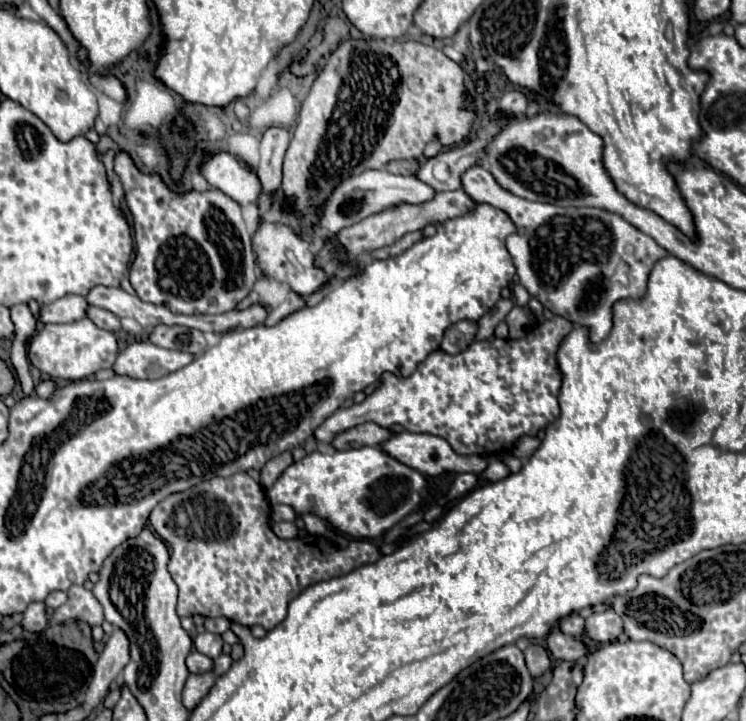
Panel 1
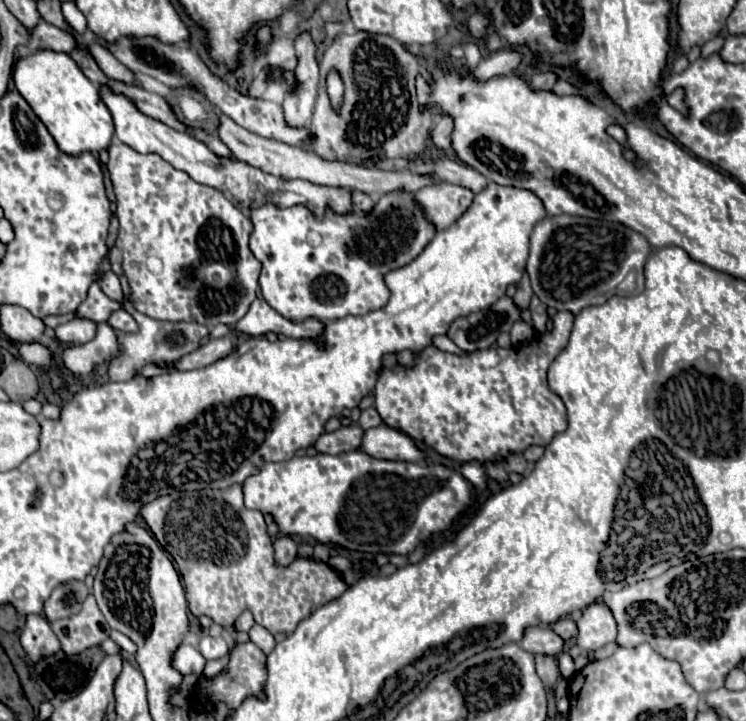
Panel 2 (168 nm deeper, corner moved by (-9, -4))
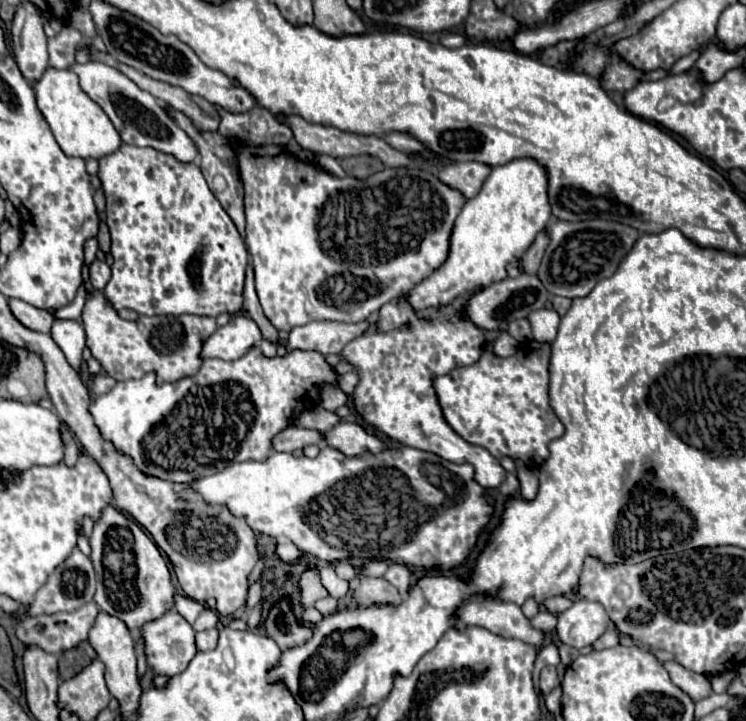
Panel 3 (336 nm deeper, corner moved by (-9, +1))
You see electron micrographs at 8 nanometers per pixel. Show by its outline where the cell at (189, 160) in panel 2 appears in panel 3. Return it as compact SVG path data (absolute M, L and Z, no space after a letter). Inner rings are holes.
M88 61L86 65L74 63L70 67L80 77L80 87L88 93L92 101L96 101L104 113L114 123L116 131L120 133L122 141L136 147L152 147L166 155L174 155L180 163L194 163L198 157L198 147L194 141L172 121L166 117L162 105L146 91L142 91L134 81L122 75L118 69L110 69L100 61Z

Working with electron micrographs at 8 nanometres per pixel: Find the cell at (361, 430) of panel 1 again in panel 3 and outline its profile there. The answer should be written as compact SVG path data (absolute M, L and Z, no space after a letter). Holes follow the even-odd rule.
M286 429L278 441L274 441L274 451L288 451L292 453L294 449L302 449L306 445L322 445L324 443L324 433L314 431L314 429Z

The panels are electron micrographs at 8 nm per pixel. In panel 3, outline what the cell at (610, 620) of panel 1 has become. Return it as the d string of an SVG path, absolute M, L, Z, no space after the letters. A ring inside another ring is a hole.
M578 599L570 609L558 615L556 633L562 643L582 649L592 645L610 629L610 617L598 601Z

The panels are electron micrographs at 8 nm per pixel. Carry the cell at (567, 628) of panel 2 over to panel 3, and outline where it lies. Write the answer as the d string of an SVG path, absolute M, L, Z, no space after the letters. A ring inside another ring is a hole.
M540 609L540 613L530 619L530 623L532 623L536 629L542 629L542 631L546 631L546 633L554 633L558 619L556 619L556 615L552 615L550 611Z

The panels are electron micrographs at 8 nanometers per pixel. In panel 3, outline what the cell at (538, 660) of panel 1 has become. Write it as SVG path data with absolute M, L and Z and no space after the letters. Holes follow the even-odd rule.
M546 667L546 669L542 669L542 673L540 673L540 691L544 693L544 695L548 695L556 685L558 685L558 677L556 677L556 667Z

